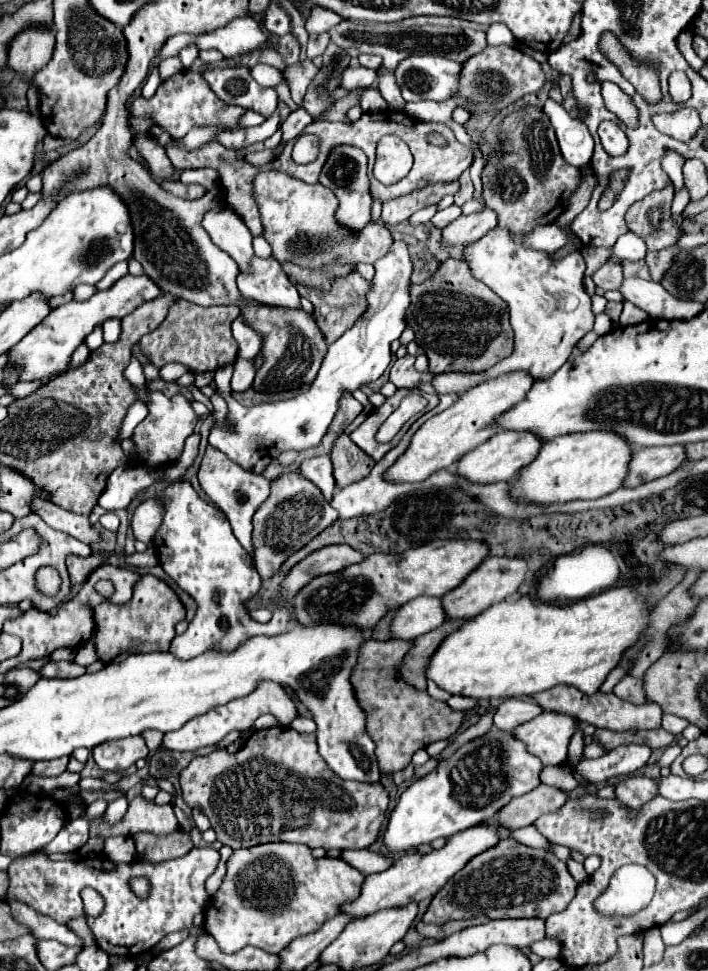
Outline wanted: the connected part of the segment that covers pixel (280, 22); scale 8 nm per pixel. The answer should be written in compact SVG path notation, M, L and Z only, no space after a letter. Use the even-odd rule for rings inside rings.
M271 5L263 17L263 29L269 35L285 35L291 29L291 21L289 15L279 7L279 5Z

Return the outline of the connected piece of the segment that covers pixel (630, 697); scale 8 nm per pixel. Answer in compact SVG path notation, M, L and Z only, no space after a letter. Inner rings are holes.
M625 675L617 685L615 685L615 691L613 691L619 699L625 699L629 703L645 703L645 691L643 691L643 681L641 679L635 679L631 675Z

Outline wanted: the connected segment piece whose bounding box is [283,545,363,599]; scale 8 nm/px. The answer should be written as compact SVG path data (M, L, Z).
M329 545L319 551L313 551L301 563L297 563L283 581L283 597L293 599L297 591L309 583L313 577L323 573L335 573L345 569L349 563L359 563L363 555L349 545Z

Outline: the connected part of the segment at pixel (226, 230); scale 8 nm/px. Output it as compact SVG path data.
M215 207L205 213L205 219L201 223L205 231L211 235L213 243L221 247L225 253L229 253L241 273L249 273L251 259L253 259L253 245L251 245L251 233L245 227L245 223L233 213L223 207Z

